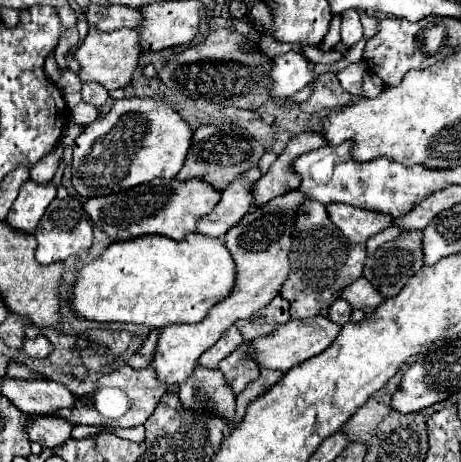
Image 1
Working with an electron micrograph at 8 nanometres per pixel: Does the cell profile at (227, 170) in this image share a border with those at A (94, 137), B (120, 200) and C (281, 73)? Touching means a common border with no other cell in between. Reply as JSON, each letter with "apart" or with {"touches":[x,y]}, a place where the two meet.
{"A":{"touches":[187,152]},"B":{"touches":[201,179]},"C":"apart"}

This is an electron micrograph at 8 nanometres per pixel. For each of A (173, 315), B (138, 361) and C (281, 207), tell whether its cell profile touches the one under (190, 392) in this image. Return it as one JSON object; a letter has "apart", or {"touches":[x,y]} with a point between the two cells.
{"A":"apart","B":"apart","C":{"touches":[190,375]}}

